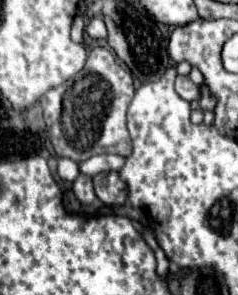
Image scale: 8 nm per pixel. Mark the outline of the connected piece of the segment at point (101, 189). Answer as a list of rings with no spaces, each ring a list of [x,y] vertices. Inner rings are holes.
[[[100,172],[92,178],[96,196],[108,206],[120,206],[126,202],[126,184],[122,184],[118,172]]]

